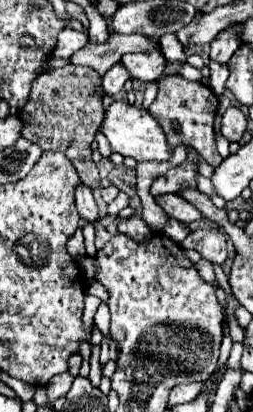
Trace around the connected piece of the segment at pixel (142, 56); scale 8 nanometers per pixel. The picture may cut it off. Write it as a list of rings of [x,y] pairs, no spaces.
[[[159,49],[123,55],[121,63],[127,67],[131,77],[135,77],[139,81],[145,81],[145,83],[155,81],[163,73],[163,69],[167,65],[167,61],[165,61],[165,57],[163,57],[163,53]]]

